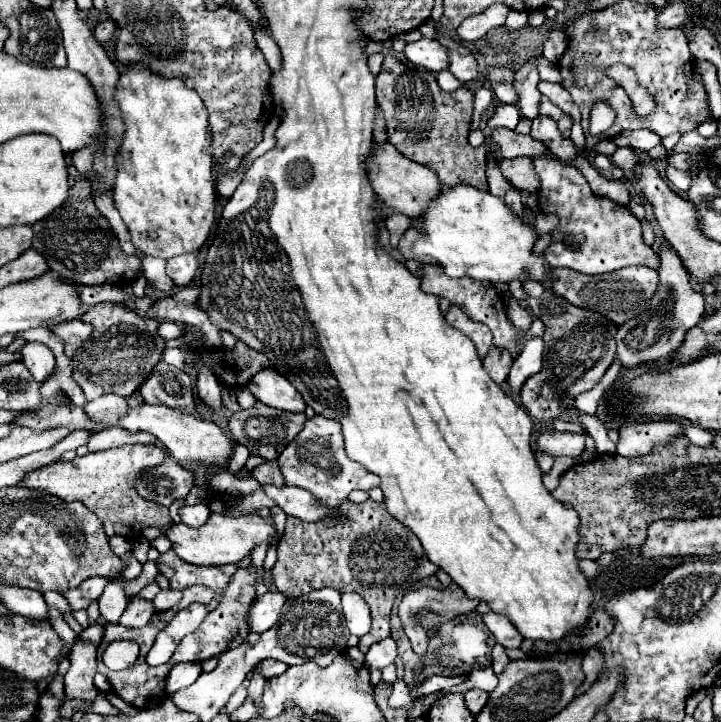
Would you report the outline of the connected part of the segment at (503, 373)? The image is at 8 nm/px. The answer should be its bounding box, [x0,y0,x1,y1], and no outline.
[484,346,514,384]

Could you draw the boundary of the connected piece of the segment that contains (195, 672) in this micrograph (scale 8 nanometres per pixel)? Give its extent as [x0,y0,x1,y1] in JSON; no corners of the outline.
[166,662,202,696]

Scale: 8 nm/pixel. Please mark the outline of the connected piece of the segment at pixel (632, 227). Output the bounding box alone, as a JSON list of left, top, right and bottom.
[534,152,658,274]

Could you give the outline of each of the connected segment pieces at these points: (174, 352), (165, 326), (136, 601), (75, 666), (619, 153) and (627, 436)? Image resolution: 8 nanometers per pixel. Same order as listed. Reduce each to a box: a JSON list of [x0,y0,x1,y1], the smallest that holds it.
[[164,348,188,370],[158,321,184,340],[120,596,154,628],[64,638,98,700],[610,148,640,170],[616,422,682,458]]

